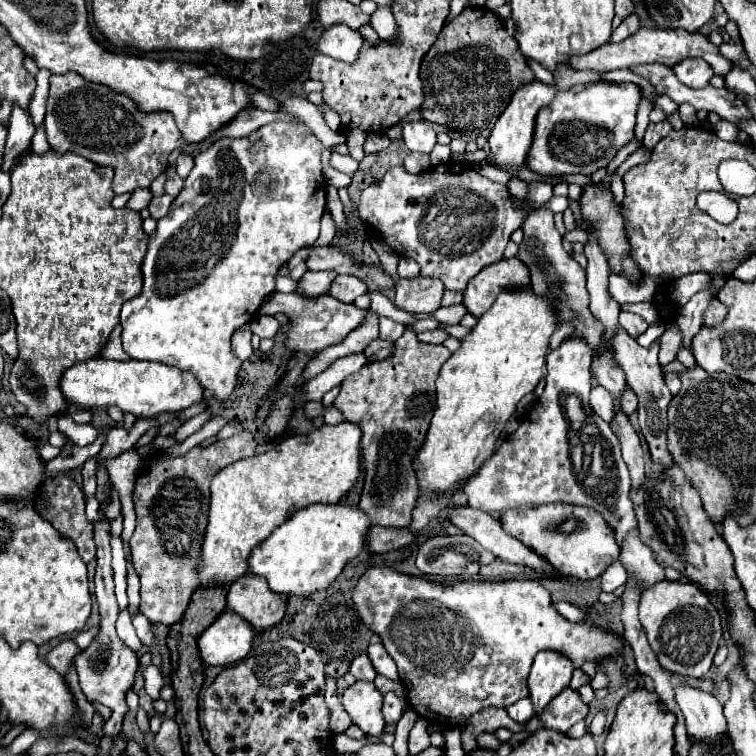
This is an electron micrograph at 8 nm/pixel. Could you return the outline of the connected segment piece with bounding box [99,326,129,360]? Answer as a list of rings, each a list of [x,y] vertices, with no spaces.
[[[115,326],[113,328],[113,332],[111,332],[111,336],[109,336],[109,340],[107,340],[107,344],[101,348],[101,352],[99,352],[99,356],[101,358],[111,358],[111,360],[129,360],[129,356],[123,352],[123,348],[121,348],[121,326]]]

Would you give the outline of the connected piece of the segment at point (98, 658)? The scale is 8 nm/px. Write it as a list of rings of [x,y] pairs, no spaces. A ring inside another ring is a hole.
[[[101,518],[93,522],[95,526],[95,544],[97,544],[97,572],[95,572],[95,596],[99,602],[99,612],[101,612],[101,632],[99,636],[91,642],[91,646],[86,648],[77,658],[74,664],[77,666],[79,684],[82,692],[89,702],[100,702],[109,706],[112,710],[111,717],[104,723],[103,728],[107,736],[117,736],[123,728],[123,718],[127,712],[127,702],[125,696],[131,690],[135,682],[135,672],[137,672],[137,654],[127,648],[115,632],[115,622],[119,614],[119,606],[115,602],[113,594],[113,568],[111,568],[111,546],[109,546],[109,520]],[[89,656],[89,658],[87,658]],[[97,664],[102,664],[101,670]]]

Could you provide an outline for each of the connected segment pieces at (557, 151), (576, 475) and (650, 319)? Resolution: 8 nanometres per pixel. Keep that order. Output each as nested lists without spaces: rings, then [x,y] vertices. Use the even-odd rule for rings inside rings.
[[[595,82],[559,90],[555,100],[537,114],[533,148],[529,148],[527,166],[543,176],[585,174],[607,166],[617,150],[633,138],[635,112],[641,100],[639,88],[629,82]]]
[[[571,336],[561,342],[559,348],[551,350],[547,356],[547,384],[545,392],[537,400],[535,408],[523,416],[521,426],[509,434],[501,448],[491,456],[475,476],[471,476],[463,484],[463,492],[467,494],[469,506],[479,508],[483,512],[505,512],[509,508],[523,508],[523,506],[537,506],[549,502],[565,502],[575,506],[587,506],[597,510],[607,524],[615,530],[617,542],[623,542],[623,536],[637,526],[637,518],[629,500],[629,472],[627,464],[621,458],[621,446],[615,432],[589,408],[589,392],[591,392],[591,356],[593,350],[589,348],[583,336]],[[575,396],[579,402],[577,416],[569,414],[567,400]]]
[[[651,302],[626,303],[620,306],[620,310],[638,314],[642,316],[648,324],[652,324],[660,318],[658,310]]]

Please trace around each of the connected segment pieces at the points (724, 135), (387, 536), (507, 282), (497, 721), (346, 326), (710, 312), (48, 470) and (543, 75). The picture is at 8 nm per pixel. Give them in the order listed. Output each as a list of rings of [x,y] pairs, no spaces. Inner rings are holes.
[[[721,120],[717,126],[715,126],[715,134],[721,138],[721,140],[727,140],[727,142],[737,142],[737,126],[735,124],[729,124],[725,120]]]
[[[375,526],[375,528],[369,530],[367,544],[369,544],[369,552],[383,554],[383,552],[391,552],[391,550],[403,548],[403,546],[415,542],[415,538],[417,538],[417,534],[411,532],[409,528]]]
[[[503,258],[497,264],[483,268],[473,280],[469,280],[463,294],[463,304],[473,316],[481,316],[497,300],[497,296],[515,286],[529,284],[529,268],[519,258]]]
[[[485,708],[475,716],[471,716],[463,726],[463,734],[461,734],[463,750],[469,752],[477,748],[477,736],[485,732],[495,732],[497,728],[507,728],[513,734],[527,732],[527,724],[517,724],[515,720],[509,718],[509,714],[503,708]]]
[[[271,294],[265,298],[265,302],[259,308],[259,314],[277,314],[283,312],[289,318],[289,330],[285,338],[285,348],[291,354],[297,352],[311,352],[319,354],[323,348],[339,344],[365,316],[365,310],[355,308],[353,304],[343,304],[337,298],[329,294],[321,294],[317,298],[305,298],[299,294]]]
[[[711,300],[711,306],[705,310],[705,324],[711,326],[711,324],[721,322],[725,318],[725,312],[727,308],[719,300]]]
[[[99,430],[96,440],[85,447],[73,445],[71,450],[62,450],[57,458],[44,464],[44,477],[66,470],[80,469],[87,458],[96,457],[99,454],[101,446],[105,443],[106,433],[107,430]]]
[[[527,60],[527,64],[529,64],[529,68],[533,70],[533,74],[535,74],[535,78],[537,80],[541,80],[541,82],[545,82],[545,84],[553,84],[553,74],[547,70],[547,68],[543,68],[539,62],[535,62],[535,60]]]

